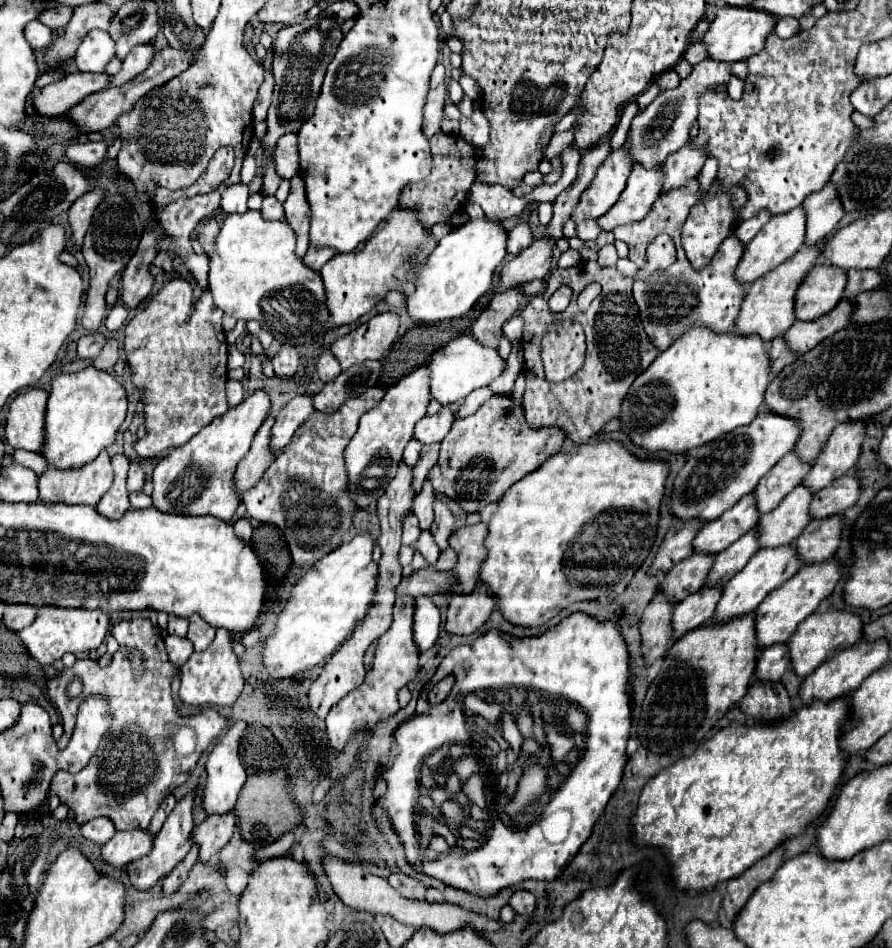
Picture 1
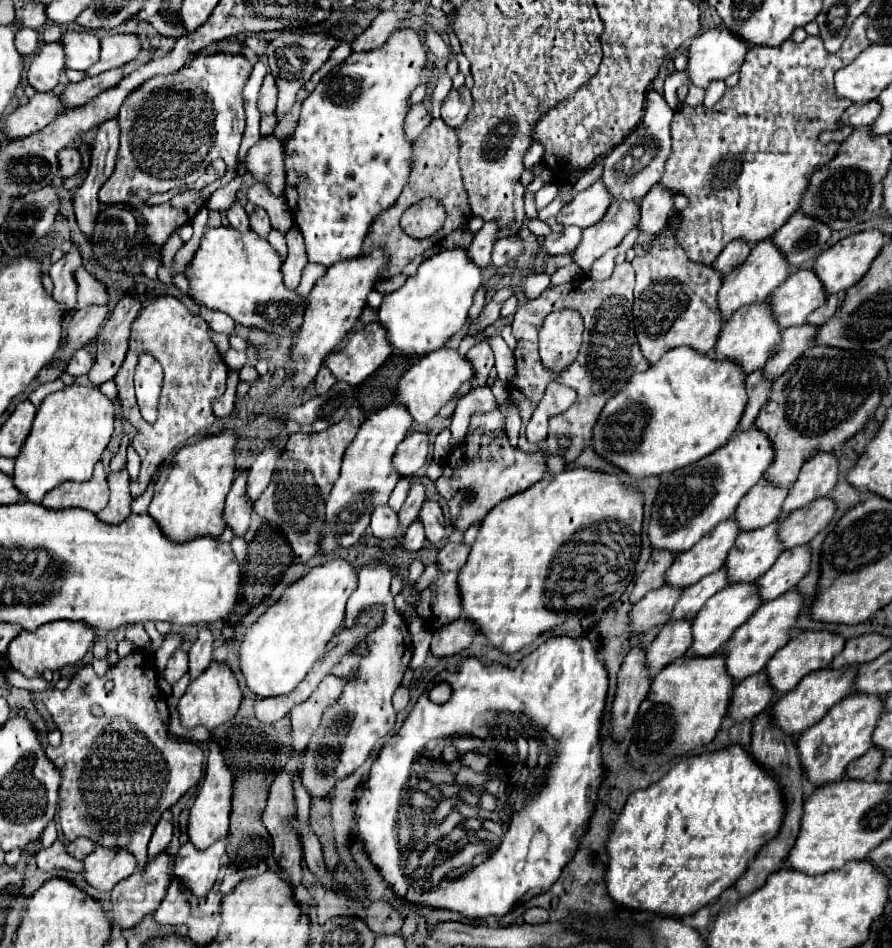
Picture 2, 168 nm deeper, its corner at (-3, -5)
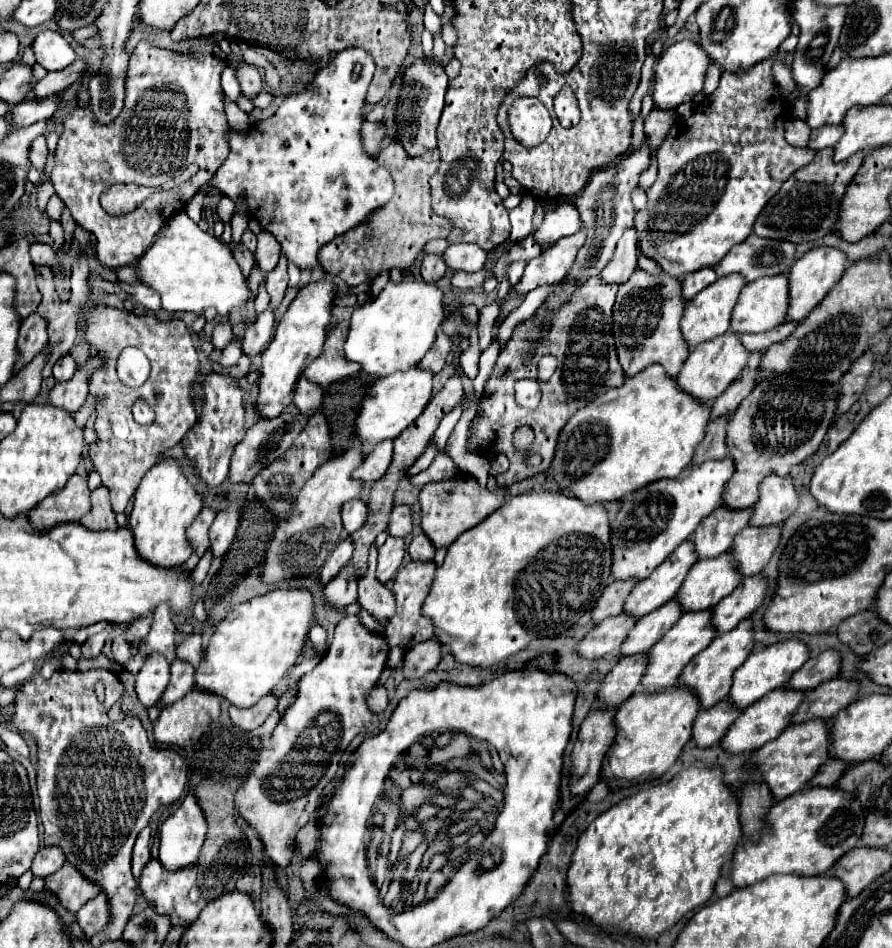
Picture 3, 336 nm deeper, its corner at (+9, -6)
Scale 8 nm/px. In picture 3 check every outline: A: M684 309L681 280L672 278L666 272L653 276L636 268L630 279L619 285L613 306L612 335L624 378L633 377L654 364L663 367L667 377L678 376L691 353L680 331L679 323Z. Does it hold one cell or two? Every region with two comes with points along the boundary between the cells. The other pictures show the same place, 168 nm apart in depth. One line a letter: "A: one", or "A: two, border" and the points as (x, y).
A: one

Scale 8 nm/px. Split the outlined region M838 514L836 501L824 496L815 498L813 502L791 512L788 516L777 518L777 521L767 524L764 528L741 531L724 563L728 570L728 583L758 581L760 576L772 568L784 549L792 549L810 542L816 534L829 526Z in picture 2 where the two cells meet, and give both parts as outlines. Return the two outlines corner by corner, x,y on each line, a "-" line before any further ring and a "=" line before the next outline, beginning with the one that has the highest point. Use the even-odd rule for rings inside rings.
815,498
810,504
782,518
780,541
784,542
785,549
804,545
829,526
838,514
838,505
833,498
=
779,517
777,521
767,524
764,528
741,531
724,563
724,567
728,570
728,583
758,581
760,576
772,568
785,549
784,542
780,541
779,536
781,522
783,519

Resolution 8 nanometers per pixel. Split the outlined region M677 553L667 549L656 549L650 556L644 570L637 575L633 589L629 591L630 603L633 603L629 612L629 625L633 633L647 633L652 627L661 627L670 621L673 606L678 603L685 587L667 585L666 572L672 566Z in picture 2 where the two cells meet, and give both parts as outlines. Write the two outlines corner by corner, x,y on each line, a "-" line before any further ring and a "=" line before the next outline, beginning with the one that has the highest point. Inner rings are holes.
656,549
650,556
644,570
637,575
633,589
629,591
630,603
639,602
651,590
656,590
667,585
666,572
672,566
677,553
671,553
667,549
=
665,585
651,590
642,600
633,603
629,625
633,633
647,633
652,627
661,627
670,621
673,606
678,603
685,587

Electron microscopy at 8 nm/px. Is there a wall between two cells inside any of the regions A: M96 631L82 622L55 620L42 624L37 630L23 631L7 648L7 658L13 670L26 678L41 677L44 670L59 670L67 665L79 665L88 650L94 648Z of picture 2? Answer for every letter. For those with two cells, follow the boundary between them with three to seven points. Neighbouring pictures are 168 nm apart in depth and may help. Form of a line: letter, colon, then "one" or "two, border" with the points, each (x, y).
A: one

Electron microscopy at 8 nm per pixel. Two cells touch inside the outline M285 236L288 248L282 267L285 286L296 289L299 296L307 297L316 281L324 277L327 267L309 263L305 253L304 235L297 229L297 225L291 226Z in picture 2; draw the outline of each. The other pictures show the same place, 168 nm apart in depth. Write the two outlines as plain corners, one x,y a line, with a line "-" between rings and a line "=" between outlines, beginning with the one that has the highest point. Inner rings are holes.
297,225
291,226
288,233
285,233
287,243
287,256
283,262
282,275
285,286
297,289
301,282
301,275
306,263
309,263
307,253
305,253
304,235
=
306,263
306,267
302,271
301,282
297,286
296,293
301,297
307,297
310,291
324,277
327,267
317,263

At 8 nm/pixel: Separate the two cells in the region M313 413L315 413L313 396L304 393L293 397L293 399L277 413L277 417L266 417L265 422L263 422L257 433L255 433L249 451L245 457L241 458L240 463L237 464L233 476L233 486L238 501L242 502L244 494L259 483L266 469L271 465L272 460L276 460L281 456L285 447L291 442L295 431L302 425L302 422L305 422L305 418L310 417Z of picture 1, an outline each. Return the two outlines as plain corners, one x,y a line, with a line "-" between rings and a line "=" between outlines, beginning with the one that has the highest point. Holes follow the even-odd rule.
306,393
293,397
277,413
268,444
272,460
281,456
285,447
291,442
295,431
302,425
302,422
305,422
305,418
310,417
313,413
315,413
313,396
=
267,416
259,427
245,457
237,464
233,476
233,486
238,501
242,502
244,494
259,483
266,469
271,465
272,456
269,449
270,432
275,418

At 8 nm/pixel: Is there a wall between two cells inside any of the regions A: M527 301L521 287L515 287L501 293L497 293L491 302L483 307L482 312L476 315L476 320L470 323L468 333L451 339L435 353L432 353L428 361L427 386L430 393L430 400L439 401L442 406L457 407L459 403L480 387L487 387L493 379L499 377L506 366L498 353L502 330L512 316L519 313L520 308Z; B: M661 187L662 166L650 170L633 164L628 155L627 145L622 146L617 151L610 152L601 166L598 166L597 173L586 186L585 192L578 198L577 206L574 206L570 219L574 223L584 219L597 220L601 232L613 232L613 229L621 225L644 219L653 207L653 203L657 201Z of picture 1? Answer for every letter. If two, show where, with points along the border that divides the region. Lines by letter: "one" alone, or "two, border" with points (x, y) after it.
A: two, border (468, 333), (484, 346), (497, 350)
B: two, border (633, 164), (629, 169), (624, 187), (615, 203), (603, 215), (595, 219)

